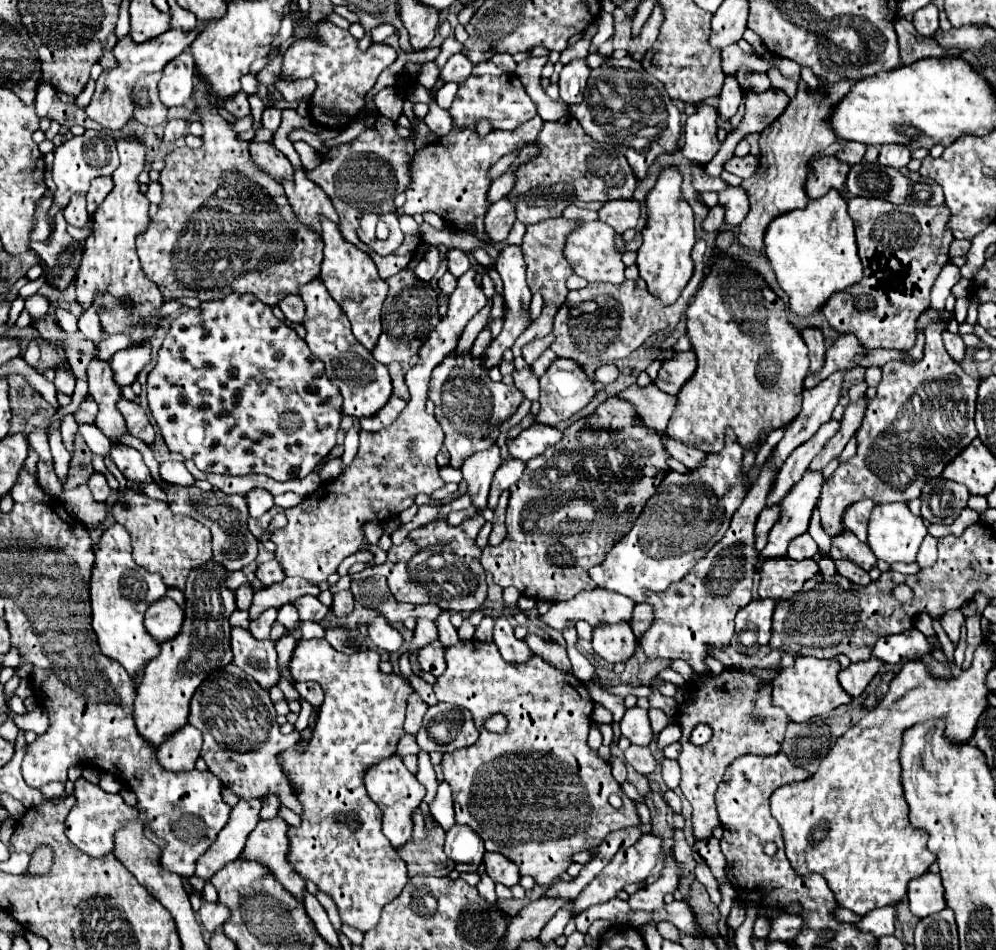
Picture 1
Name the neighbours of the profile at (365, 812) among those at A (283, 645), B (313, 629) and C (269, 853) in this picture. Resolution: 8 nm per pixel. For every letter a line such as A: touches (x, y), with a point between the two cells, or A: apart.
A: touches (292, 653)
B: touches (312, 637)
C: touches (288, 855)

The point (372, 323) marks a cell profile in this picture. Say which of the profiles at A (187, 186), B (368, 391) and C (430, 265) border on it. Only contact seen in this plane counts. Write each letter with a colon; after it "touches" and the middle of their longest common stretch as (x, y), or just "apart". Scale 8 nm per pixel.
A: touches (323, 255)
B: touches (345, 316)
C: apart

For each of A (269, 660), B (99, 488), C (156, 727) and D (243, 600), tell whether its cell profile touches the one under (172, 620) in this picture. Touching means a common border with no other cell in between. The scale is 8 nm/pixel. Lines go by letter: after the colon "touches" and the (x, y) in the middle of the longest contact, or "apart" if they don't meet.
A: apart
B: apart
C: touches (180, 629)
D: apart

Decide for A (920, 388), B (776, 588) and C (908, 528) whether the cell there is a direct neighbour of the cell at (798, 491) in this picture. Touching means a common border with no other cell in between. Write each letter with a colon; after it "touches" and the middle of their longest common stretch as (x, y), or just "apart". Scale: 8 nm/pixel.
A: touches (820, 494)
B: touches (771, 558)
C: apart

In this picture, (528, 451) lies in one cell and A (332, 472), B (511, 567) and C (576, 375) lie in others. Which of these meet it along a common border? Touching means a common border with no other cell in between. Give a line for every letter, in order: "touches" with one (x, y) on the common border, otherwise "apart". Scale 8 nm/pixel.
A: apart
B: touches (547, 449)
C: touches (545, 424)

